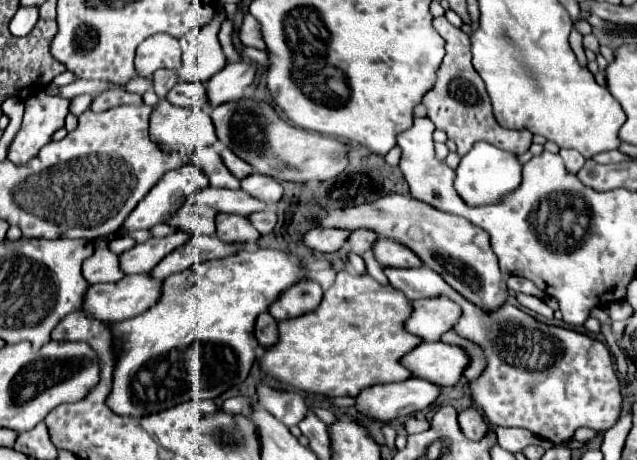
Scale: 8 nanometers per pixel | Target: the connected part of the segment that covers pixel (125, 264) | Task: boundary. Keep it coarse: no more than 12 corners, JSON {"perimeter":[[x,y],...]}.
{"perimeter":[[176,232],[118,256],[124,274],[150,272],[190,236]]}

